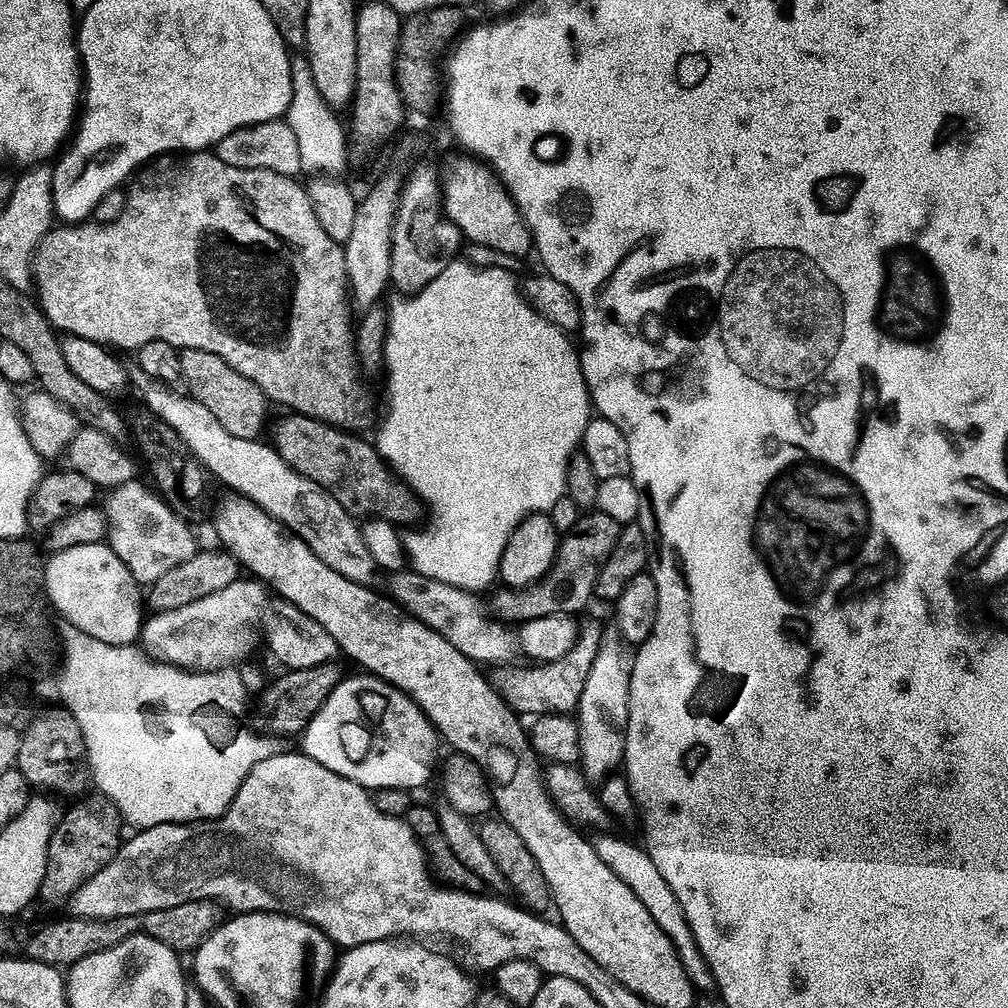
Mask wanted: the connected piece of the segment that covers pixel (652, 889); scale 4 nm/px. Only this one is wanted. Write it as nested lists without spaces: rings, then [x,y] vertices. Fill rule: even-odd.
[[[600,836],[597,839],[593,839],[591,843],[594,850],[598,852],[598,856],[602,858],[602,862],[614,874],[622,878],[622,882],[626,882],[626,886],[638,896],[639,902],[646,906],[647,913],[665,932],[680,956],[684,958],[692,956],[690,977],[695,987],[700,990],[702,988],[711,989],[714,984],[712,974],[709,972],[708,963],[704,961],[702,954],[696,951],[696,939],[686,922],[682,906],[678,902],[678,898],[674,898],[674,890],[670,890],[670,886],[666,886],[666,878],[662,878],[662,874],[658,874],[658,866],[654,866],[648,851],[641,845],[639,848],[638,845],[631,844],[628,840],[619,840],[616,836]]]

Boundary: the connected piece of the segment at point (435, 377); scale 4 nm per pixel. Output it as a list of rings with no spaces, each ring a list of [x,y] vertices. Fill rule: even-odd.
[[[452,258],[448,260],[445,268],[436,278],[434,278],[424,289],[420,292],[413,292],[411,294],[400,294],[395,298],[397,299],[393,303],[387,305],[389,312],[389,322],[388,322],[388,332],[385,334],[385,344],[384,344],[384,361],[383,367],[388,368],[388,413],[384,416],[384,421],[380,424],[380,433],[374,437],[374,443],[376,449],[380,451],[380,457],[388,463],[388,467],[420,497],[421,501],[426,505],[426,512],[432,515],[432,521],[425,526],[421,532],[412,532],[409,536],[405,535],[403,537],[404,550],[407,559],[410,561],[411,567],[415,571],[424,573],[426,578],[437,579],[439,582],[449,583],[450,586],[461,588],[464,591],[479,593],[480,588],[484,588],[493,579],[497,579],[498,573],[500,571],[500,559],[502,554],[506,550],[506,542],[510,538],[510,534],[515,528],[522,523],[524,517],[533,512],[543,512],[547,513],[553,508],[558,501],[566,495],[565,484],[567,482],[567,468],[568,460],[571,458],[577,446],[584,439],[584,431],[588,425],[590,417],[593,415],[594,409],[590,403],[590,397],[588,394],[588,384],[584,380],[584,375],[580,369],[580,352],[578,348],[575,348],[571,344],[569,333],[563,332],[558,326],[554,326],[550,322],[546,322],[546,318],[542,318],[542,314],[538,314],[532,305],[528,303],[521,285],[516,284],[516,280],[507,272],[504,268],[475,268],[468,260],[458,260],[459,258]]]

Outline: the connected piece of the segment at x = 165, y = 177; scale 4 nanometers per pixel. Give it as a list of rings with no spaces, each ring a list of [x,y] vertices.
[[[205,150],[203,152],[190,152],[183,156],[180,154],[169,154],[166,156],[157,156],[155,160],[144,165],[131,177],[130,183],[126,188],[125,208],[118,218],[108,223],[97,222],[81,222],[79,224],[68,224],[67,226],[53,226],[48,229],[48,233],[42,238],[42,242],[36,248],[36,254],[32,257],[32,275],[34,277],[35,291],[40,291],[38,295],[38,303],[44,317],[52,325],[53,329],[59,330],[61,333],[69,336],[77,336],[83,340],[93,340],[96,344],[111,345],[113,349],[132,348],[138,350],[142,346],[146,346],[146,342],[154,342],[161,340],[170,346],[174,346],[177,350],[193,348],[194,350],[206,350],[210,354],[218,354],[218,358],[222,358],[222,362],[226,362],[230,366],[234,366],[234,370],[238,370],[238,374],[242,374],[242,378],[250,378],[250,382],[254,382],[254,386],[258,386],[258,390],[262,390],[264,395],[268,397],[273,405],[285,404],[285,409],[291,410],[293,413],[309,416],[315,420],[321,420],[324,424],[332,424],[336,428],[345,430],[360,430],[356,428],[364,428],[372,420],[372,404],[368,401],[368,392],[364,389],[362,381],[356,377],[358,373],[356,348],[353,344],[354,339],[354,315],[353,309],[350,307],[350,291],[348,284],[347,262],[344,257],[344,248],[341,241],[330,238],[330,234],[326,234],[326,230],[322,230],[322,222],[318,222],[318,214],[314,214],[314,206],[308,197],[308,189],[303,183],[299,184],[299,179],[283,176],[282,174],[274,174],[274,170],[258,170],[257,168],[239,168],[238,166],[226,166],[226,162],[222,162],[216,157],[215,151]]]

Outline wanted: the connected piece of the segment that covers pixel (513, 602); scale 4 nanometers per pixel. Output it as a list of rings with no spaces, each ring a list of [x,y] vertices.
[[[598,510],[585,511],[572,531],[561,539],[560,549],[556,551],[556,557],[548,573],[537,584],[523,590],[500,586],[493,594],[492,600],[490,599],[491,615],[499,621],[516,626],[526,620],[546,618],[550,614],[580,614],[580,611],[594,600],[599,572],[611,557],[621,527],[618,522],[614,522],[614,518],[610,518],[610,514],[602,514]]]

